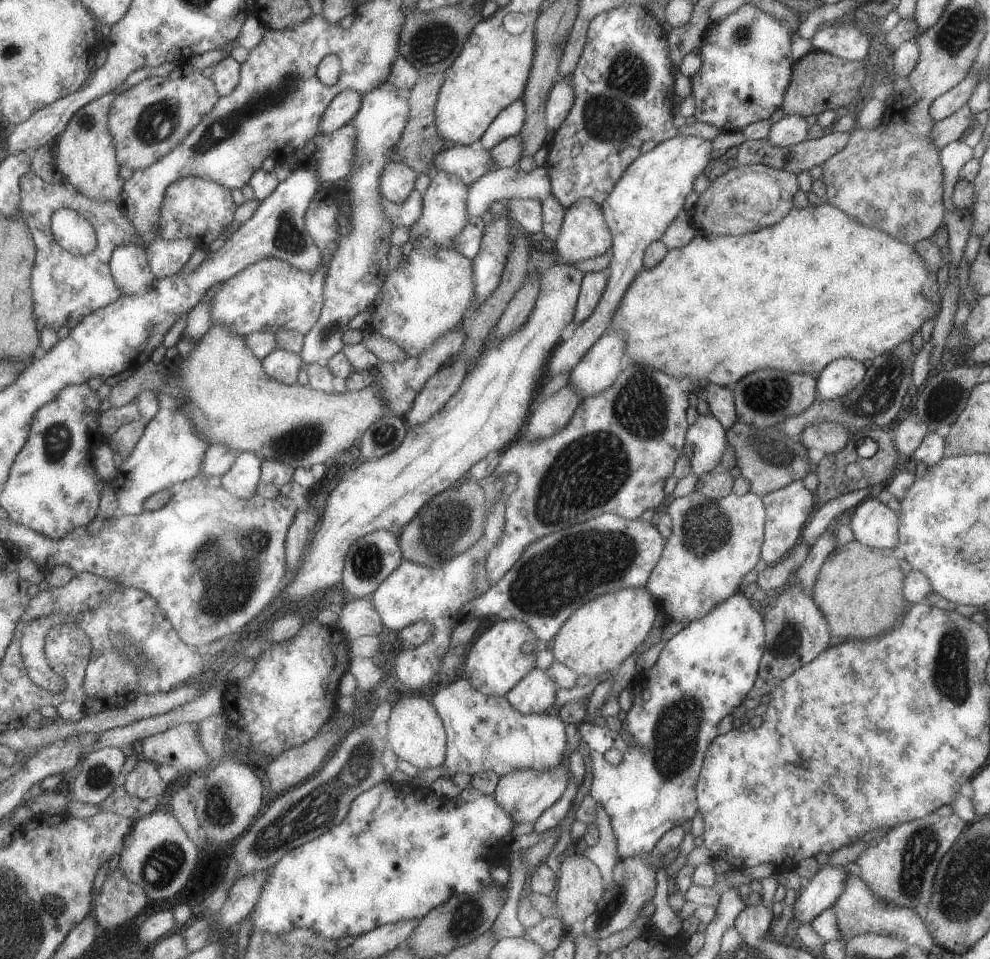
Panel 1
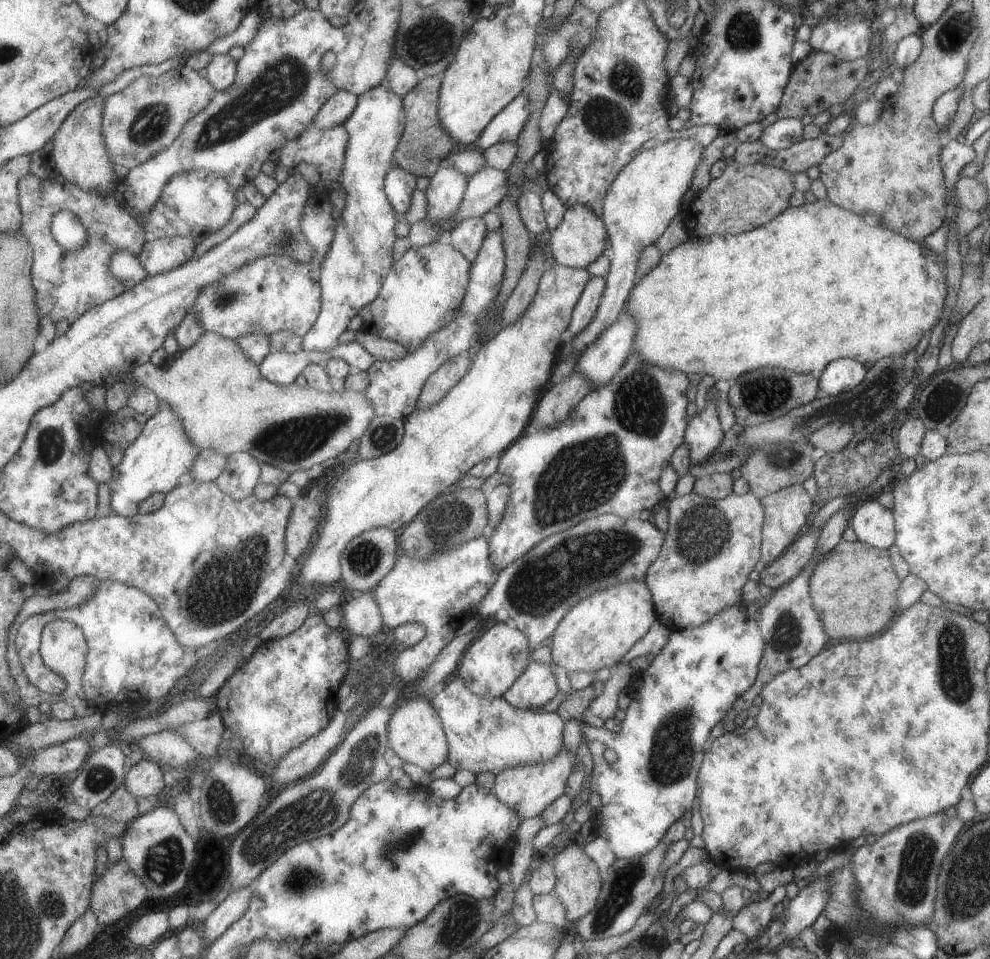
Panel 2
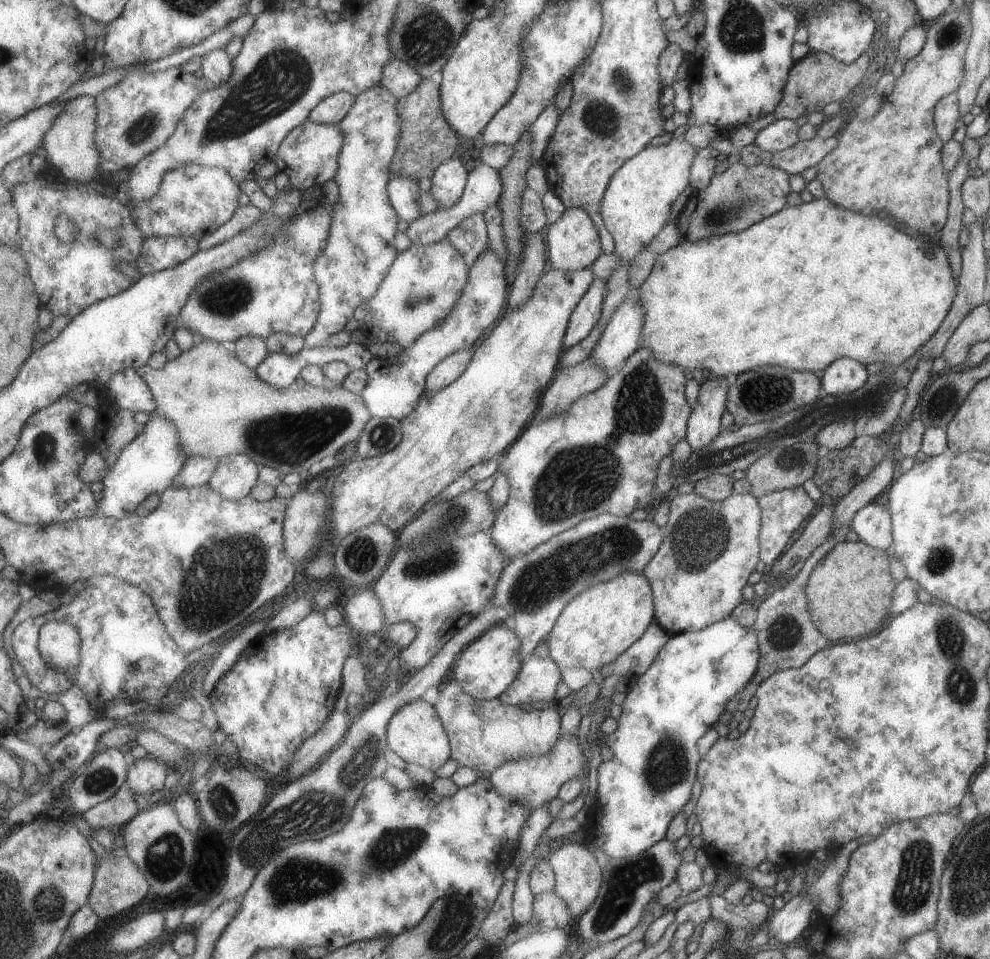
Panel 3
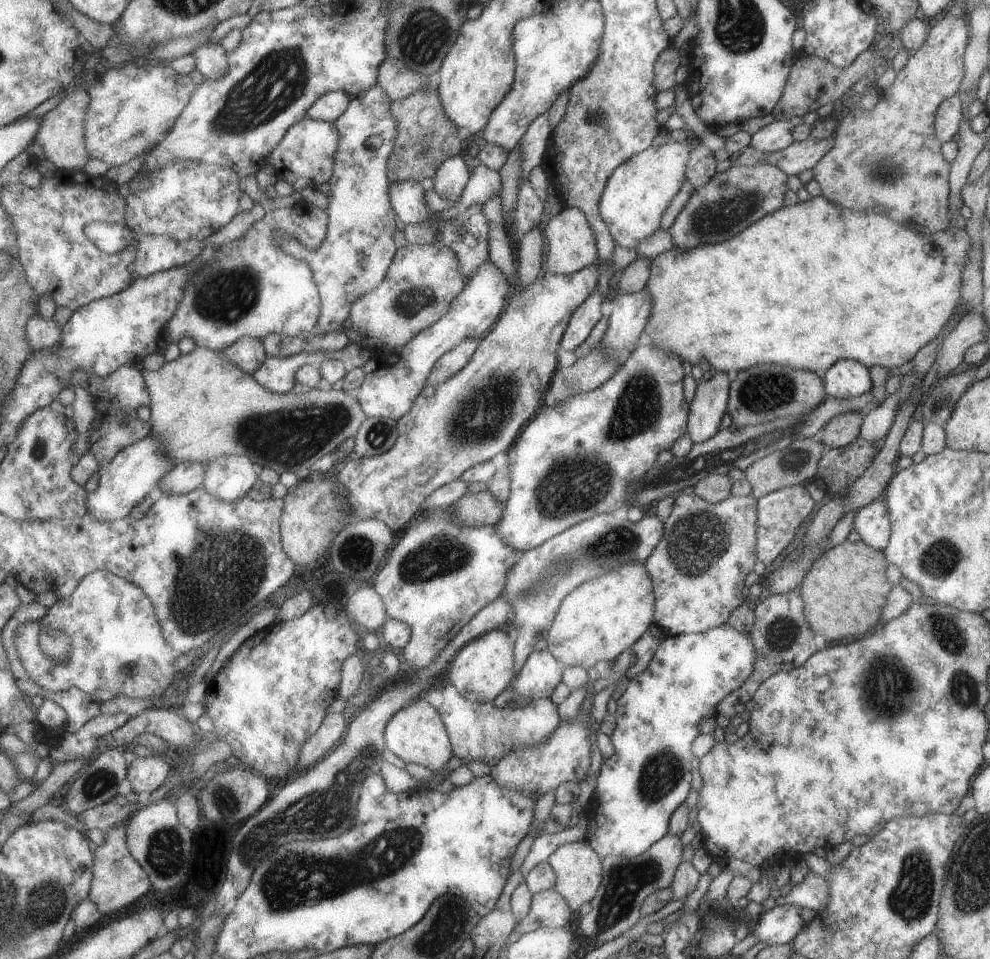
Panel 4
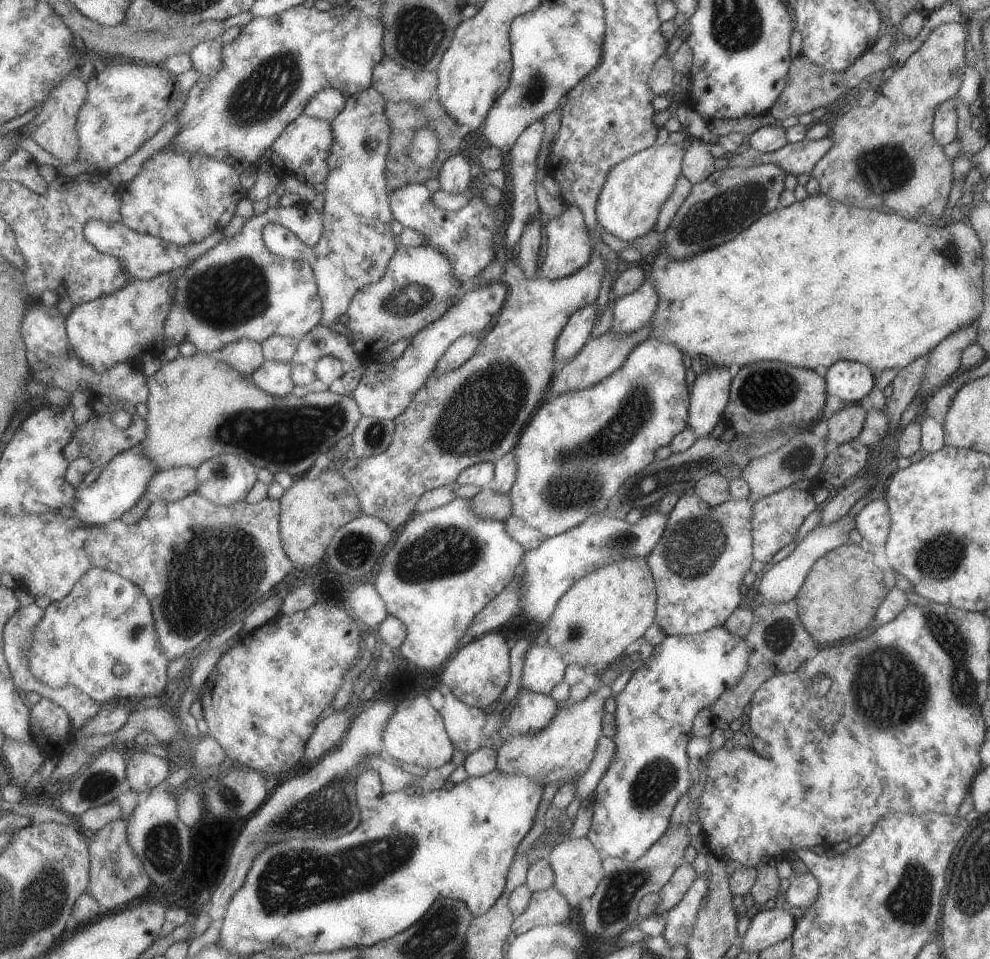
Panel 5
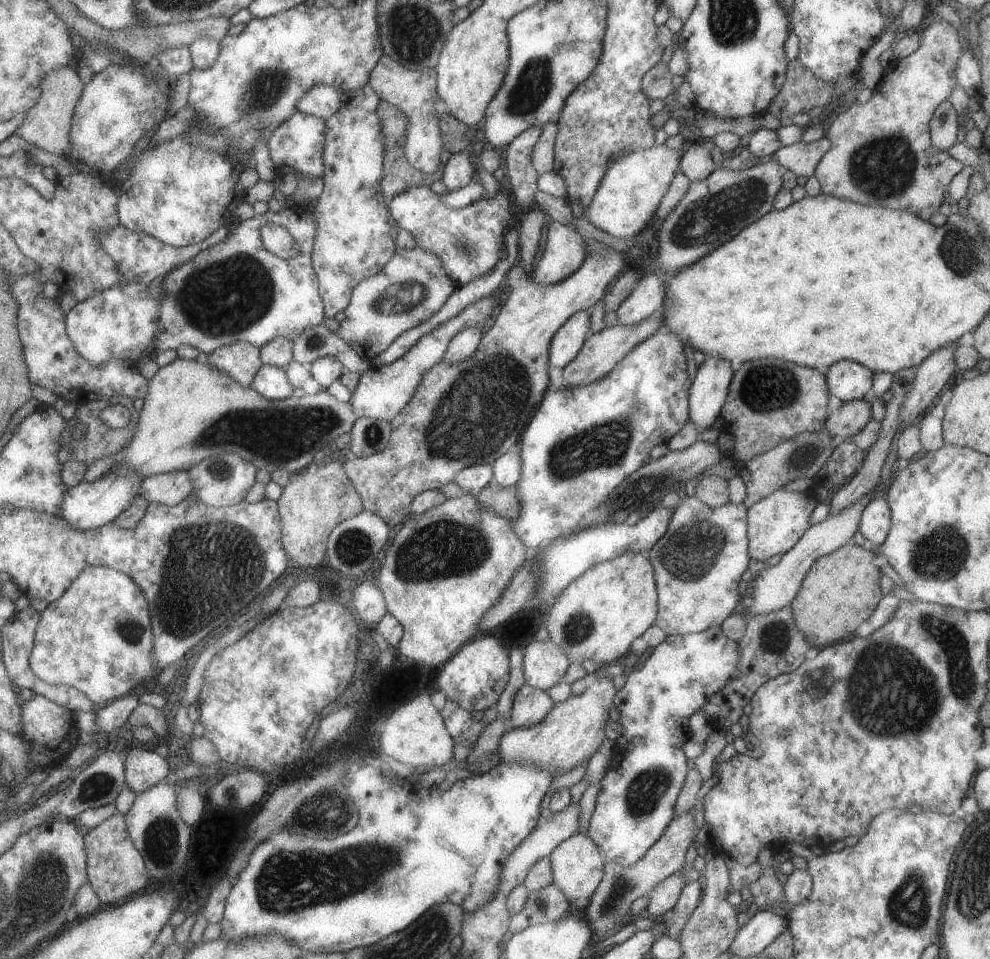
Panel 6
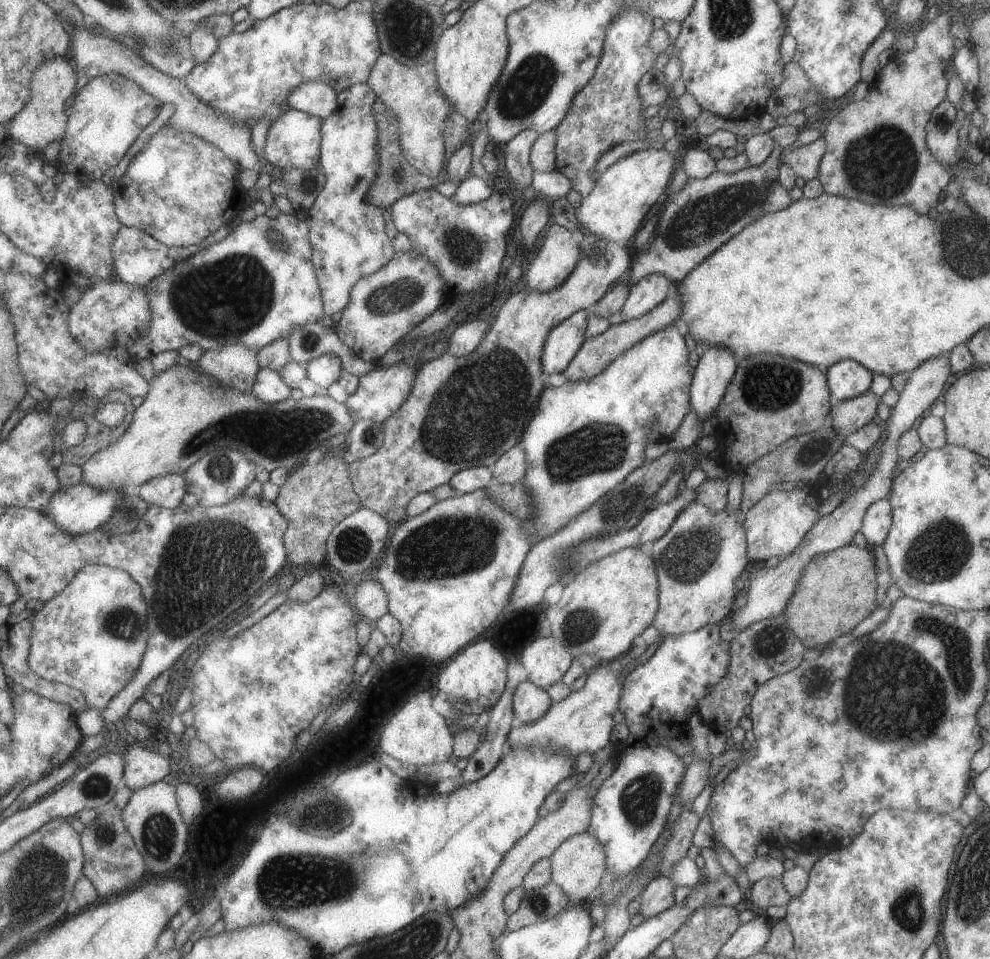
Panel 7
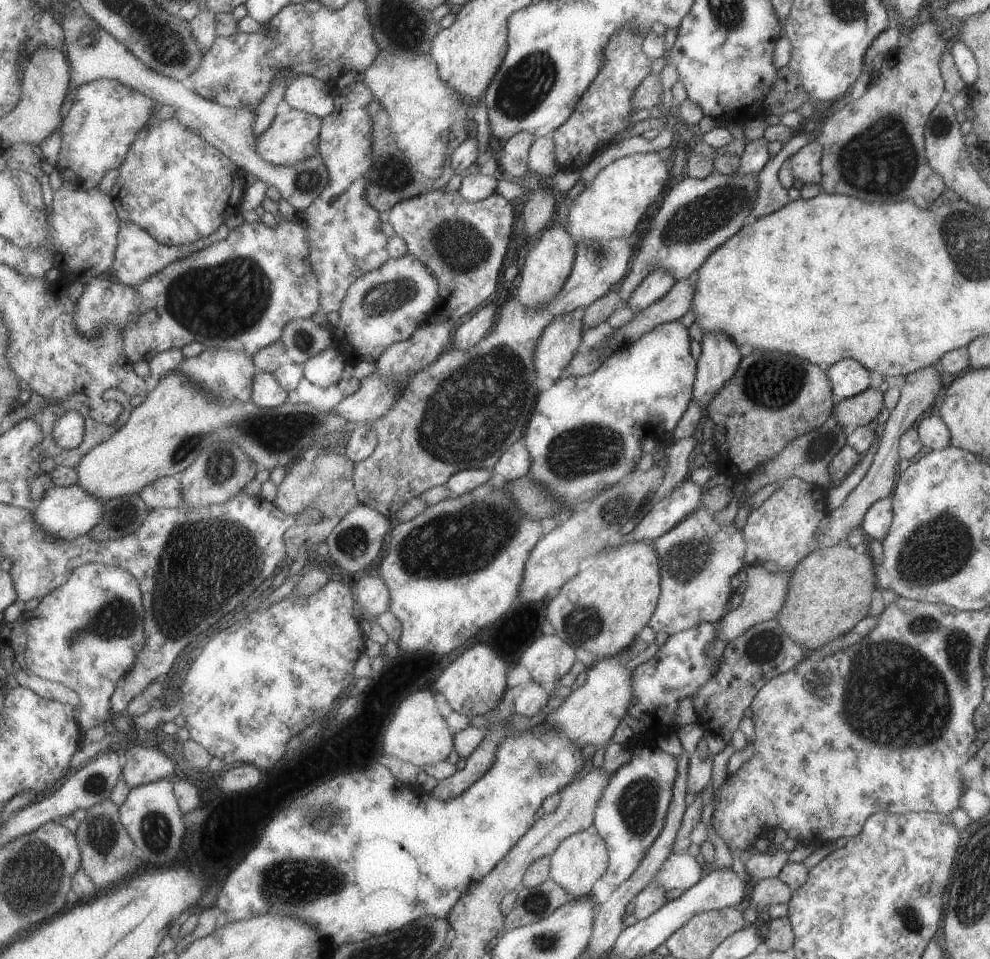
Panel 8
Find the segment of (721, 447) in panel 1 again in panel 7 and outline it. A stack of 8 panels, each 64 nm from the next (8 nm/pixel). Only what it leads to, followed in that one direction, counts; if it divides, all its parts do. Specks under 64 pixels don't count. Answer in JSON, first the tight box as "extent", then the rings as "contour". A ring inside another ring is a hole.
{"extent":[689,347,736,424],"contour":[[[716,347],[703,350],[689,387],[689,406],[699,424],[714,414],[736,369],[734,356],[728,350]]]}

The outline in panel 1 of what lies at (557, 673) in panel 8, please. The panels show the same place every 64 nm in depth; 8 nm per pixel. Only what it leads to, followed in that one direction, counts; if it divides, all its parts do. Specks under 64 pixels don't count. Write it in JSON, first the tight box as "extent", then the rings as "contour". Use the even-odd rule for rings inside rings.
{"extent":[506,666,559,714],"contour":[[[536,666],[506,697],[513,708],[523,714],[543,714],[555,704],[557,688],[559,686],[553,676]]]}

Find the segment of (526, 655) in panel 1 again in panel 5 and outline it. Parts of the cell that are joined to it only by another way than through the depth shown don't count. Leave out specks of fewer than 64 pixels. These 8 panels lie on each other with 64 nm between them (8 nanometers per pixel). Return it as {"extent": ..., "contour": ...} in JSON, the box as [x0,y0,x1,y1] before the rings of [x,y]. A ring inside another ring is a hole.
{"extent":[441,631,512,711],"contour":[[[493,631],[461,646],[446,664],[441,680],[442,689],[449,689],[468,705],[489,711],[500,700],[512,677],[512,648],[501,632]]]}

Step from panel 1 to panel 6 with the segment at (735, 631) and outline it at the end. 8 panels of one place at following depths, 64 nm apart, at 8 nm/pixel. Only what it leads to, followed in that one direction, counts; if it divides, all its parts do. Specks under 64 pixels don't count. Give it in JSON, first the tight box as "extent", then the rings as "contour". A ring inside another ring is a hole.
{"extent":[586,627,740,866],"contour":[[[709,627],[704,631],[698,633],[689,633],[686,635],[666,635],[663,642],[653,647],[652,652],[648,658],[645,659],[639,667],[634,671],[629,672],[629,675],[621,687],[615,693],[612,698],[612,705],[615,706],[619,712],[618,723],[621,725],[621,734],[614,740],[615,741],[615,758],[610,760],[610,765],[607,771],[598,781],[599,790],[597,792],[596,801],[586,835],[598,845],[598,850],[601,852],[605,861],[616,862],[619,866],[629,866],[634,862],[637,862],[645,854],[645,851],[663,834],[665,828],[671,819],[674,818],[674,802],[676,801],[677,795],[683,786],[687,769],[685,762],[685,755],[681,746],[688,739],[688,720],[691,714],[697,712],[706,703],[708,698],[715,694],[719,689],[722,689],[730,679],[735,676],[738,671],[738,662],[740,657],[740,650],[738,644],[733,640],[725,637],[725,634],[719,629],[719,627]]]}

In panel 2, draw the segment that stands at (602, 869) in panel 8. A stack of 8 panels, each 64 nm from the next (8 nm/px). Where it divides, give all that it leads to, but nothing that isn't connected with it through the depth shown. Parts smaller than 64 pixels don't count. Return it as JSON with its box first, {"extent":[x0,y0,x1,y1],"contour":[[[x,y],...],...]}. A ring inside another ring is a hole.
{"extent":[552,839,602,924],"contour":[[[573,839],[565,849],[555,856],[552,863],[558,874],[556,894],[566,906],[567,918],[569,924],[572,924],[596,906],[598,896],[601,892],[602,879],[595,865],[595,861],[592,861],[586,855],[582,849],[581,842],[577,839]]]}

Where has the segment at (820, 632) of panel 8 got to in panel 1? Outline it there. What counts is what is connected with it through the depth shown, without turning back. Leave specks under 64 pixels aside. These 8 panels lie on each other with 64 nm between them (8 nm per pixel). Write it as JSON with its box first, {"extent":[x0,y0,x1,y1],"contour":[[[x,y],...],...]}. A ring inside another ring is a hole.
{"extent":[812,540,909,640],"contour":[[[855,540],[831,549],[812,592],[812,599],[827,621],[830,636],[846,640],[877,637],[901,620],[909,604],[902,593],[904,575],[898,559],[898,550],[871,548]]]}

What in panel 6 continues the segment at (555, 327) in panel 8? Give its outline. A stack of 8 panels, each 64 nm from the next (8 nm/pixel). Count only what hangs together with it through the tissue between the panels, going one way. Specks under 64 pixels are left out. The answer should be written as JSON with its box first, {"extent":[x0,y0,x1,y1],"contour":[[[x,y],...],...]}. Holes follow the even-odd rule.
{"extent":[550,310,593,368],"contour":[[[586,310],[576,312],[558,330],[558,334],[551,345],[550,363],[552,366],[565,368],[577,358],[579,349],[585,339],[593,333],[590,325],[590,316]]]}

